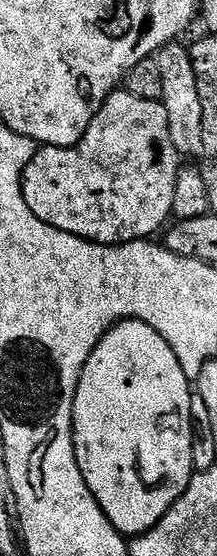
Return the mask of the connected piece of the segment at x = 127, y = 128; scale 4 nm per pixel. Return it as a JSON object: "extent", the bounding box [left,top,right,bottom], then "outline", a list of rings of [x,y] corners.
{"extent":[23,89,181,245],"outline":[[[116,89],[103,102],[101,109],[97,113],[97,117],[93,117],[93,121],[80,143],[72,147],[40,146],[38,153],[33,157],[33,161],[29,161],[29,165],[23,171],[23,196],[29,205],[29,209],[33,209],[33,213],[37,213],[37,217],[41,217],[41,221],[45,221],[45,225],[53,225],[53,229],[61,229],[70,235],[87,239],[91,243],[105,243],[108,245],[136,243],[139,239],[150,240],[154,236],[151,234],[159,226],[162,228],[168,222],[168,220],[166,221],[167,218],[169,220],[172,218],[173,193],[177,189],[177,177],[180,170],[181,156],[177,153],[177,149],[173,145],[173,137],[169,135],[169,113],[165,113],[163,102],[158,99],[133,97],[133,93],[129,93],[125,89]]]}

